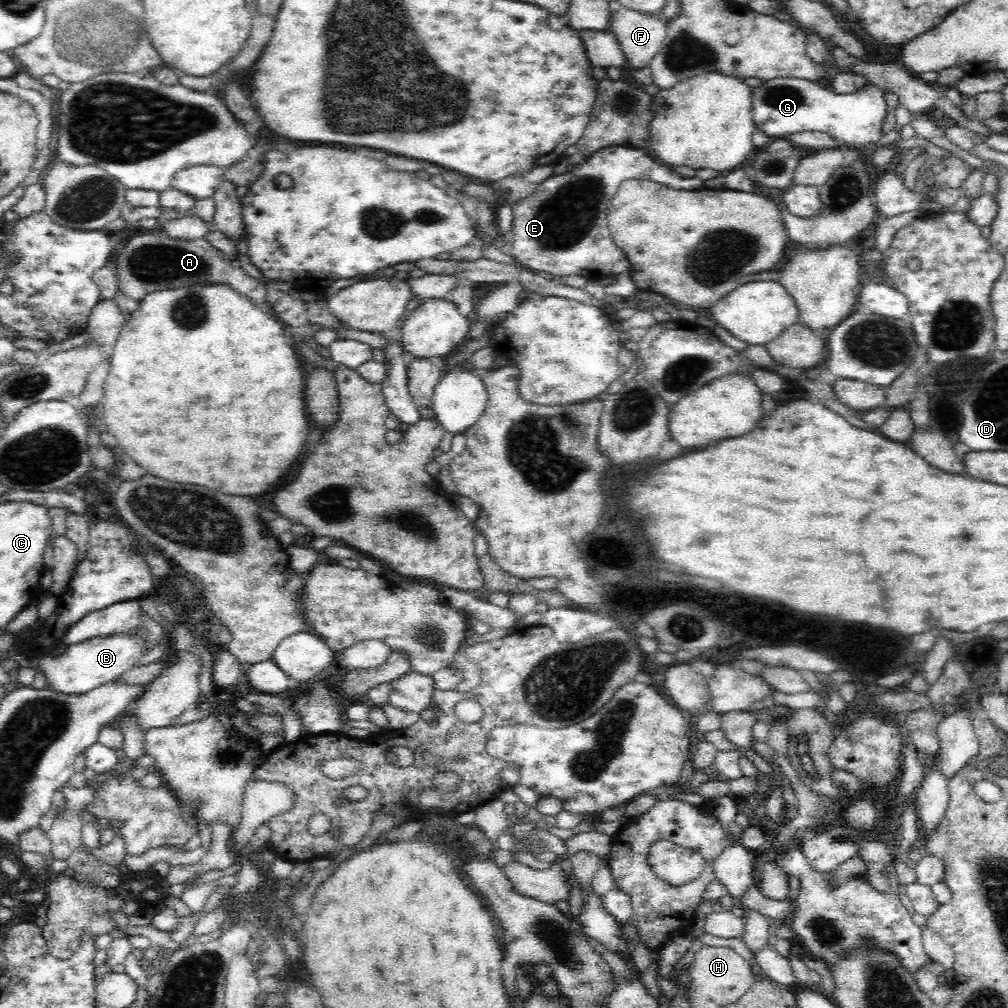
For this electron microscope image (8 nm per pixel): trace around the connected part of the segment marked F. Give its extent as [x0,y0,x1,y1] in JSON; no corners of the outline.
[609,7,668,70]

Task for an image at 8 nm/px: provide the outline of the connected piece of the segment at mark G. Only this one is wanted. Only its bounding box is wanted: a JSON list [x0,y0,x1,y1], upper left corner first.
[752,78,888,148]

